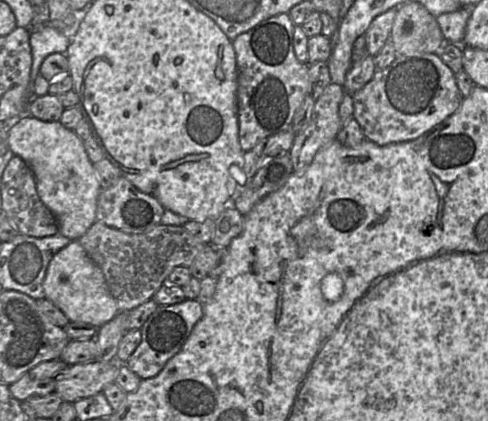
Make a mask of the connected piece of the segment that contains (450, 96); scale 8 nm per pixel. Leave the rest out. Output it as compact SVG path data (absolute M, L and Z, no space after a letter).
M436 53L397 56L386 68L377 69L373 78L352 95L353 116L366 139L378 145L415 140L460 107L464 97L454 75Z

